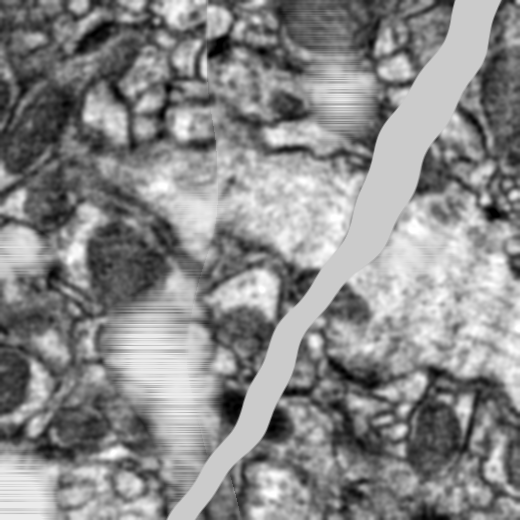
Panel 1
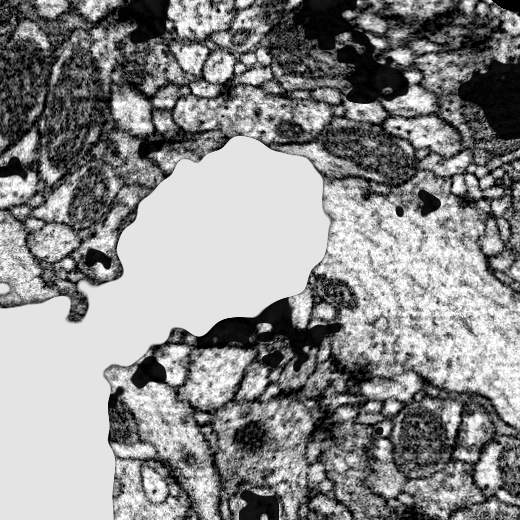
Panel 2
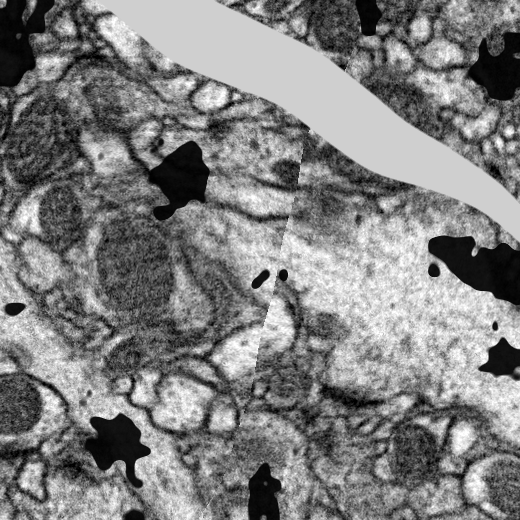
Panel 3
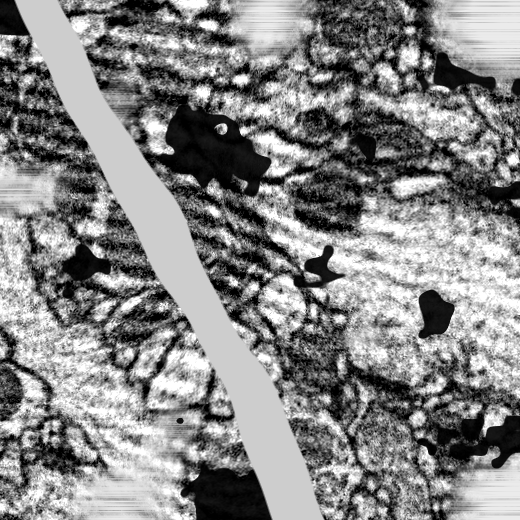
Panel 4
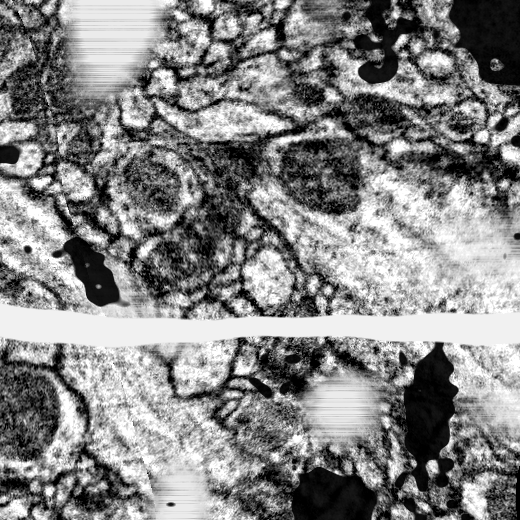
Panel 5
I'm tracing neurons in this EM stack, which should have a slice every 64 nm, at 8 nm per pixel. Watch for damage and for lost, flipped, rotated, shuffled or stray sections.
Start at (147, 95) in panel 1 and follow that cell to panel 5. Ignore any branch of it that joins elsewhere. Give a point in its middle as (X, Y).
(164, 84)

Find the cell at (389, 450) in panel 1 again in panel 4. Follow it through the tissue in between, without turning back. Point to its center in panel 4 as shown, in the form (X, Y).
(427, 462)

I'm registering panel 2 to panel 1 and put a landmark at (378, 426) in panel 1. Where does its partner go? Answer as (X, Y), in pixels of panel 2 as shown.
(358, 423)

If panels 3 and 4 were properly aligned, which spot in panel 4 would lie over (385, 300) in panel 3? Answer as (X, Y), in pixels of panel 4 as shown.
(396, 280)

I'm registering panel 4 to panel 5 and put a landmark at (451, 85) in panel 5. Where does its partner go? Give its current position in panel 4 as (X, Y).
(465, 109)

